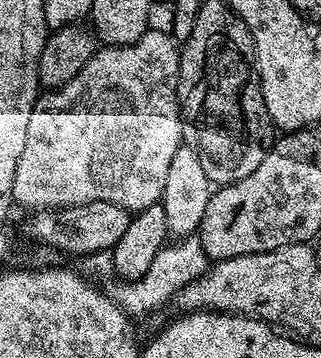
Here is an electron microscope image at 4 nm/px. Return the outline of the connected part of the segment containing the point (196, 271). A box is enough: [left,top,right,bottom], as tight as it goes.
[87,235,211,318]

